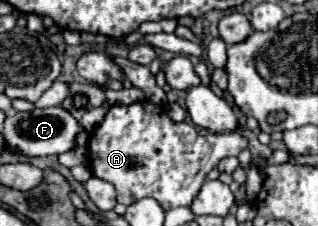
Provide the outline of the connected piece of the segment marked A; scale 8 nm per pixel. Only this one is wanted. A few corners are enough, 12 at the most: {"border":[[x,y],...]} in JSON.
{"border":[[149,100],[115,104],[89,136],[119,204],[191,206],[197,178],[237,156]]}

